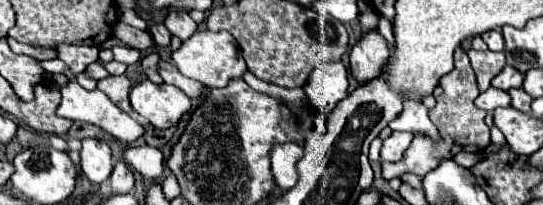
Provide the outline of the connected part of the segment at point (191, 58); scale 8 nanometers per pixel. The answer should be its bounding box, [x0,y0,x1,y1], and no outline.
[173,29,247,87]

